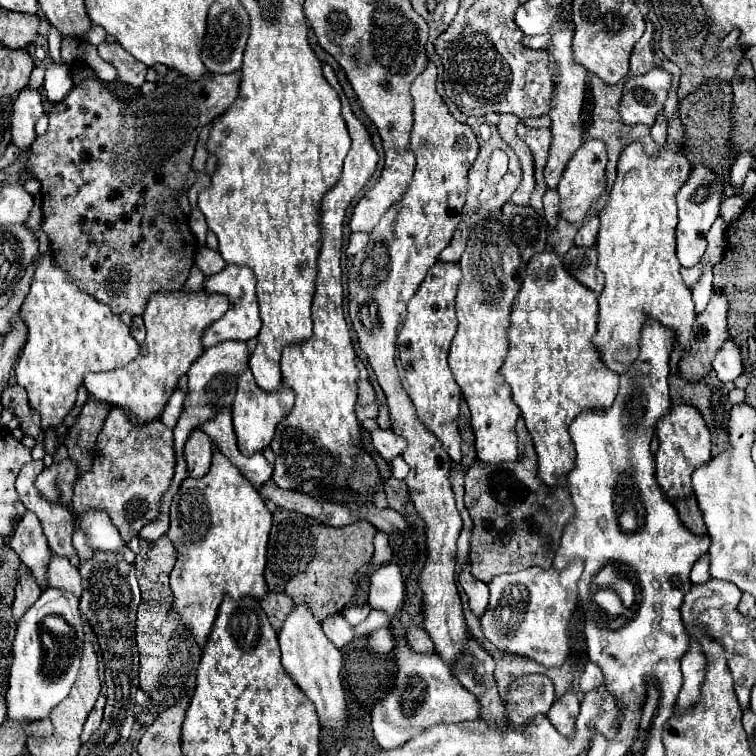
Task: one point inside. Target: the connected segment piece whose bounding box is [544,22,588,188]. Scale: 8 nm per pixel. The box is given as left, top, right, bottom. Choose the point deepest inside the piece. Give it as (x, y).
(567, 126)

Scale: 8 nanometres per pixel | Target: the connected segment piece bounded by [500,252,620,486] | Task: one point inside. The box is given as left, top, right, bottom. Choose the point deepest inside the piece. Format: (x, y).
(555, 373)

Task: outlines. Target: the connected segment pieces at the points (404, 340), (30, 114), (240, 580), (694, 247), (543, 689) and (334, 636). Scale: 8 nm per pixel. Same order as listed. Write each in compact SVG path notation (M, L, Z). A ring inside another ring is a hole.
M436 262L418 292L408 302L408 316L398 334L396 342L396 368L402 374L402 386L406 388L410 400L414 402L420 420L428 426L430 432L442 442L444 450L450 454L454 462L460 462L460 432L456 418L460 414L460 386L454 380L454 374L446 362L450 342L456 334L456 312L454 298L458 284L462 280L462 272L454 262Z
M24 88L16 98L12 110L12 144L18 146L22 152L30 148L32 140L36 140L34 126L42 114L44 108L40 94L30 88Z
M214 450L214 460L206 476L186 478L180 490L174 494L170 508L170 528L166 536L172 540L178 552L178 560L170 574L170 588L174 594L174 604L184 606L176 608L180 622L194 634L196 642L200 642L200 648L204 648L208 640L218 606L224 596L230 596L234 600L240 600L244 596L260 600L268 592L264 580L264 568L266 568L266 546L270 528L272 528L272 514L264 506L264 500L254 490L254 486L240 474L240 470L236 470L234 464L230 464L228 458L220 454L220 450ZM188 604L206 604L210 608L186 608Z
M696 164L690 172L688 182L680 188L678 192L678 228L676 228L676 238L678 238L678 260L684 268L692 268L700 262L700 258L706 252L706 234L714 220L720 214L720 202L724 200L724 182L718 182L714 172L706 168L704 164Z
M520 676L506 688L506 722L512 728L530 724L534 716L546 714L554 700L554 684L548 676Z
M341 613L328 616L328 618L322 622L322 630L324 630L324 634L330 638L330 642L334 642L338 648L346 646L346 644L354 638L352 626L346 622L345 618L342 618Z

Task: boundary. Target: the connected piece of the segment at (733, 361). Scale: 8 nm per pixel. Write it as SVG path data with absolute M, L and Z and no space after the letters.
M726 340L722 350L716 354L714 362L714 372L722 382L734 382L742 372L744 372L744 364L742 364L742 356L738 346L732 340Z

